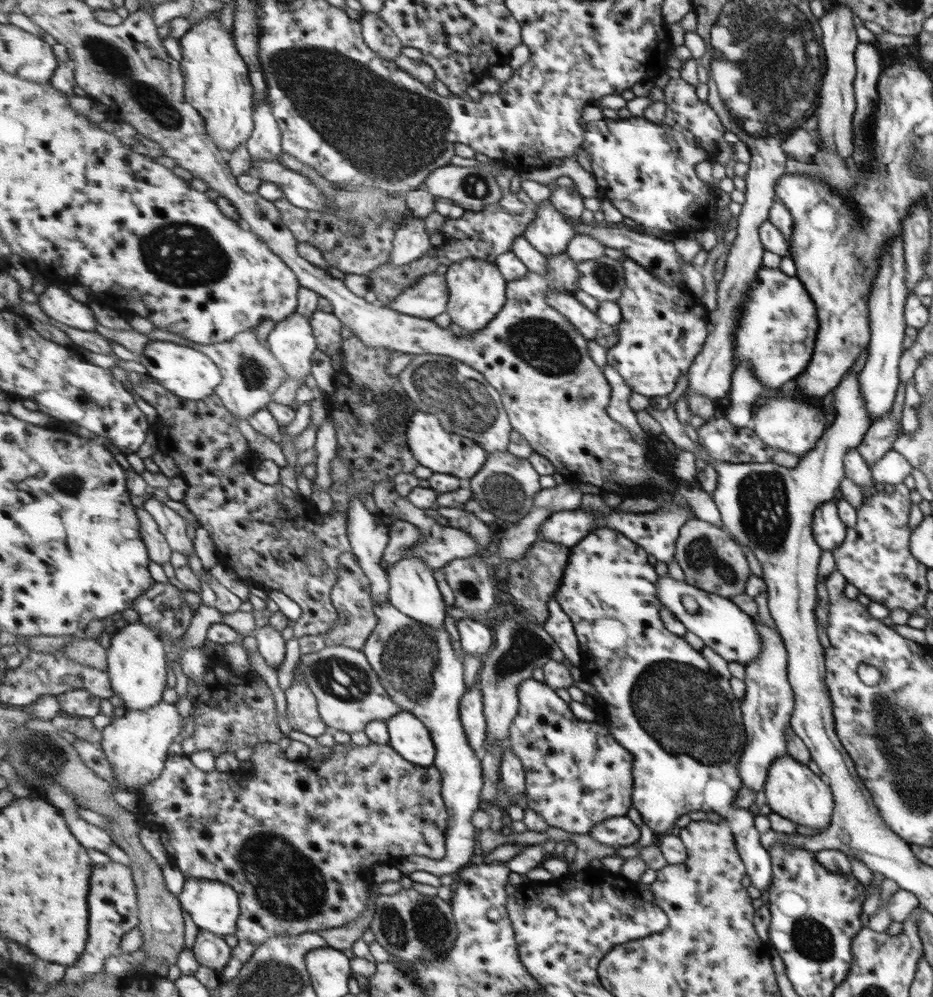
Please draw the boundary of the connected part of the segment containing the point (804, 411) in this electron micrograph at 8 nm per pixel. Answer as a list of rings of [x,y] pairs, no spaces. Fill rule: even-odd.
[[[776,394],[771,399],[765,398],[763,404],[752,406],[750,427],[755,431],[757,437],[773,448],[775,452],[782,451],[793,454],[797,458],[803,457],[817,445],[823,430],[825,430],[825,425],[826,418],[823,410],[809,400],[801,402],[801,400],[793,400],[791,396],[779,398],[779,395]]]

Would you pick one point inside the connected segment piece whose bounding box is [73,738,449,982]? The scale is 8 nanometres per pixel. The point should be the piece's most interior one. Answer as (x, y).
(299, 841)

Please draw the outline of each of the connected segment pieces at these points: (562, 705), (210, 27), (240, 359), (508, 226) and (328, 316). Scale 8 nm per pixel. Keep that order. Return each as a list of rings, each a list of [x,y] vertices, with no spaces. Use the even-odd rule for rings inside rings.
[[[533,678],[525,680],[520,684],[519,694],[519,710],[511,724],[509,744],[523,764],[528,808],[543,815],[550,826],[575,834],[590,834],[598,824],[625,816],[634,806],[634,756],[631,751],[615,738],[609,726],[598,721],[579,720],[570,703],[557,696],[546,682]]]
[[[215,13],[211,18],[202,20],[199,25],[191,28],[189,33],[181,38],[181,47],[183,57],[183,74],[186,75],[185,94],[187,102],[206,120],[207,134],[213,139],[213,142],[226,154],[233,152],[237,146],[247,144],[255,128],[254,121],[254,85],[250,79],[250,67],[245,59],[239,54],[239,48],[235,45],[234,32],[227,32],[221,26],[219,18],[220,13]]]
[[[157,327],[143,334],[153,341],[175,342],[175,344],[195,348],[195,350],[203,352],[205,356],[212,358],[219,365],[223,375],[223,382],[218,386],[215,393],[221,397],[225,406],[237,418],[251,418],[257,410],[267,408],[267,404],[272,401],[272,394],[287,379],[283,365],[272,353],[268,342],[261,342],[258,339],[257,328],[241,332],[233,340],[208,345],[184,340],[178,334]]]
[[[526,203],[523,213],[509,214],[507,211],[496,211],[493,207],[485,208],[479,212],[466,211],[459,219],[445,219],[441,229],[431,235],[431,248],[433,255],[445,256],[452,262],[458,263],[467,258],[480,258],[491,264],[496,264],[499,256],[512,251],[515,241],[524,236],[527,227],[536,219],[538,204]]]
[[[321,310],[315,312],[310,319],[318,349],[328,353],[331,357],[334,353],[342,352],[344,340],[341,338],[341,320],[336,313],[327,313]]]

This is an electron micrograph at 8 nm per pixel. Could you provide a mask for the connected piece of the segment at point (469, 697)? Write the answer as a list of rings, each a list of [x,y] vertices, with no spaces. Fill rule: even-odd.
[[[471,686],[461,701],[461,718],[470,745],[480,755],[485,751],[484,744],[488,738],[487,718],[485,713],[485,696],[482,689]]]

